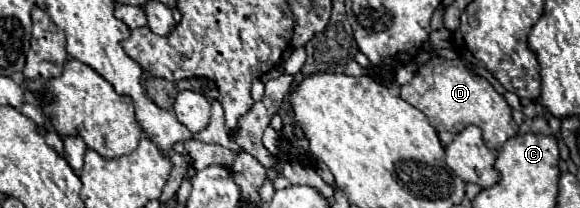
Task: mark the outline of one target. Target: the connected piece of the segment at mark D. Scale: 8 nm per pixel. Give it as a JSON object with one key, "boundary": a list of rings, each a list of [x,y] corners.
{"boundary":[[[431,58],[427,64],[419,66],[411,82],[401,86],[399,96],[419,108],[437,132],[459,134],[465,126],[475,124],[481,128],[489,150],[495,152],[499,152],[501,146],[519,132],[519,126],[511,114],[511,106],[505,102],[505,98],[485,78],[471,74],[461,58]]]}

